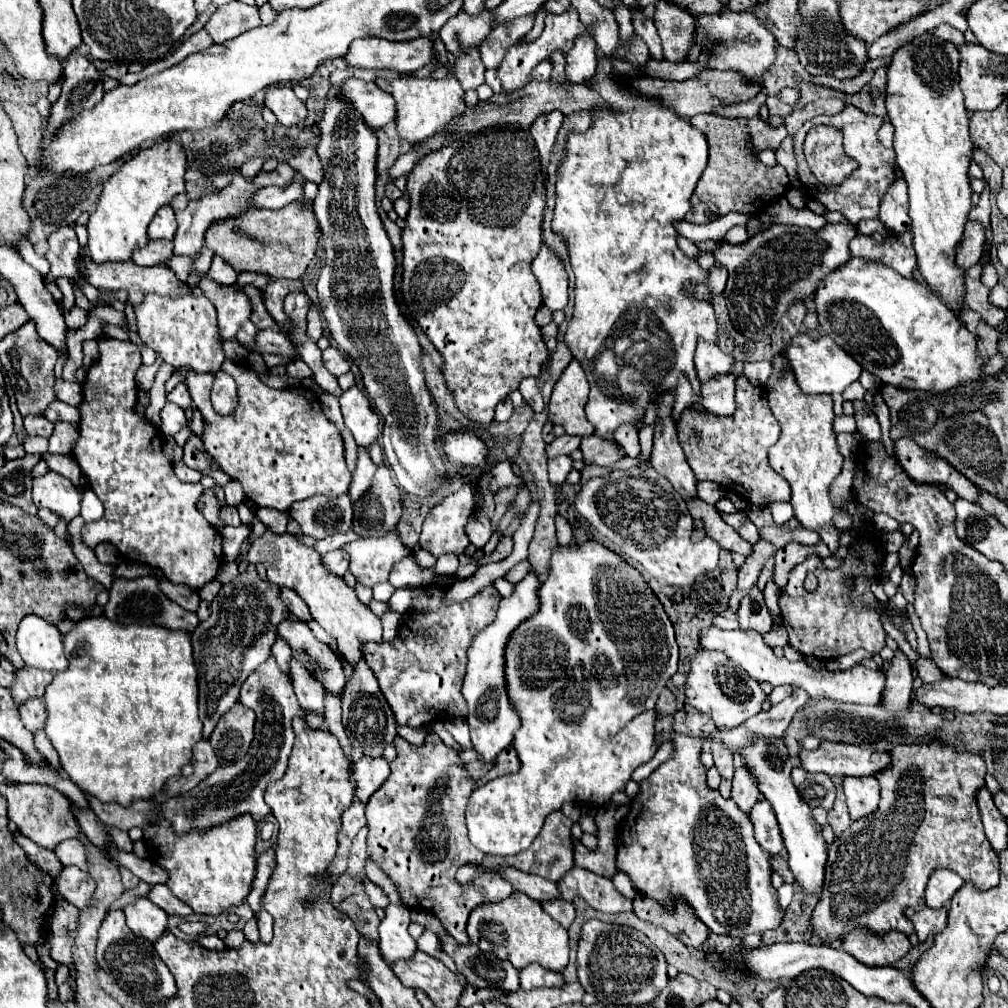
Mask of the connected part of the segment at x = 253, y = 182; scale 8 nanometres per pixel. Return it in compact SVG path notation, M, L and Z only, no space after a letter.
M280 164L276 170L272 172L258 172L254 178L244 178L242 174L234 174L230 184L226 188L222 188L216 194L210 196L202 196L200 200L190 200L188 206L180 212L176 212L176 220L178 220L178 230L174 236L174 254L186 254L186 256L196 256L200 252L200 248L204 246L204 236L210 230L212 224L220 222L220 220L228 220L228 218L238 218L240 214L244 214L246 210L252 208L252 196L266 186L286 186L290 182L290 178L294 178L294 170L290 170L288 164Z

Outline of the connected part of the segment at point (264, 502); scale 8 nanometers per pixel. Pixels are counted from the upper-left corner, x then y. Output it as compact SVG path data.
M224 360L220 370L234 376L234 380L238 384L238 402L240 404L234 410L234 414L230 414L230 416L216 414L210 404L210 388L212 388L212 380L214 380L214 376L210 372L208 374L188 374L186 386L190 390L194 406L204 416L202 442L204 442L206 452L220 464L220 468L224 472L230 474L230 478L238 478L242 482L248 498L254 498L254 502L258 502L258 506L288 510L294 502L306 500L314 494L338 496L338 494L348 492L352 474L344 462L344 442L342 442L340 430L334 424L330 424L330 420L324 416L322 404L314 392L306 390L304 386L284 388L284 390L268 388L246 362Z

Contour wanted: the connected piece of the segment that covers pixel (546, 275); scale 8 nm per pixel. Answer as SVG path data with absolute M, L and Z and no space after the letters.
M544 246L532 262L532 272L542 286L544 304L554 310L564 310L568 304L568 274L562 258Z

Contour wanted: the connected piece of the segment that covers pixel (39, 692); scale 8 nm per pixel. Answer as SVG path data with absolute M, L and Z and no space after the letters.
M24 666L22 670L16 670L16 678L8 690L14 702L20 706L30 698L42 698L44 688L48 686L50 680L52 680L52 672Z

